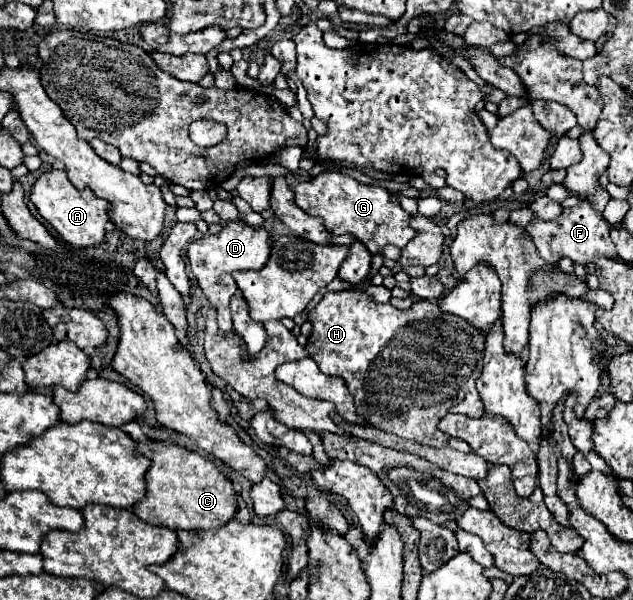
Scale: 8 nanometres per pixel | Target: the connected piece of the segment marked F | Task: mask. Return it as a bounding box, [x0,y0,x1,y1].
[525,200,617,266]

